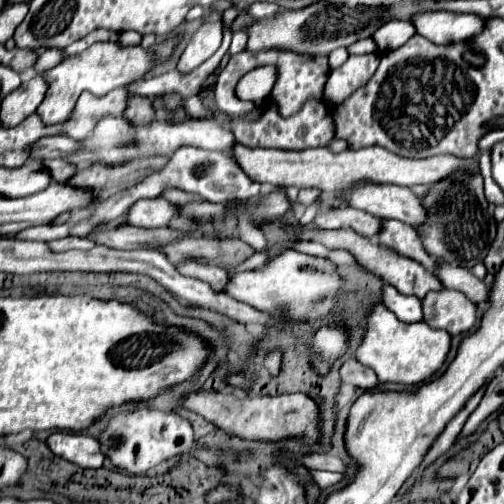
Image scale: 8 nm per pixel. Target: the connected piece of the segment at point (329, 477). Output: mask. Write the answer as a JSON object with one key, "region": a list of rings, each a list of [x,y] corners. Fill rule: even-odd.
{"region":[[[309,470],[309,478],[319,488],[329,488],[341,480],[341,474],[335,472],[323,472],[323,470]]]}

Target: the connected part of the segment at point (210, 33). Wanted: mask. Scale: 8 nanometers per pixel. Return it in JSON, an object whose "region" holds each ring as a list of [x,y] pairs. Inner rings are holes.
{"region":[[[209,12],[205,16],[205,24],[193,34],[185,52],[179,58],[177,70],[181,74],[189,74],[197,66],[201,66],[209,56],[217,52],[221,46],[223,30],[221,30],[221,12]]]}

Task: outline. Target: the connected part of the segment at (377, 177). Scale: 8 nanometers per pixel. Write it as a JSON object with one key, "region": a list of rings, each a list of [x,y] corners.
{"region":[[[237,144],[233,148],[235,160],[241,164],[245,174],[249,174],[253,180],[261,184],[273,184],[273,186],[295,186],[295,188],[319,188],[323,192],[343,192],[351,184],[359,180],[373,180],[377,184],[397,184],[397,186],[415,186],[415,184],[433,184],[439,178],[445,178],[453,174],[455,170],[477,170],[477,162],[473,160],[461,160],[457,156],[441,154],[421,160],[411,160],[397,156],[385,148],[369,146],[361,150],[347,148],[345,152],[331,152],[325,148],[307,148],[307,150],[273,150],[273,148],[247,148],[243,144]]]}

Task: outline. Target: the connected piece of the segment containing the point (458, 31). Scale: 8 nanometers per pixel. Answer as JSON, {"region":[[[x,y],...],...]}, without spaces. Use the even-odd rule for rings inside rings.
{"region":[[[425,12],[413,20],[417,34],[435,44],[451,44],[457,40],[469,40],[485,28],[485,18],[477,14],[453,14],[453,12]]]}

